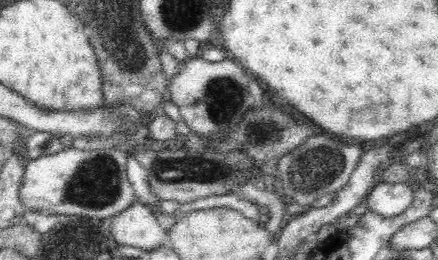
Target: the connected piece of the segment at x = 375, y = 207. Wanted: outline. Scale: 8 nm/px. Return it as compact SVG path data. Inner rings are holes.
M379 182L367 194L364 205L370 207L371 212L376 212L385 218L402 214L409 208L416 198L416 192L408 182Z

